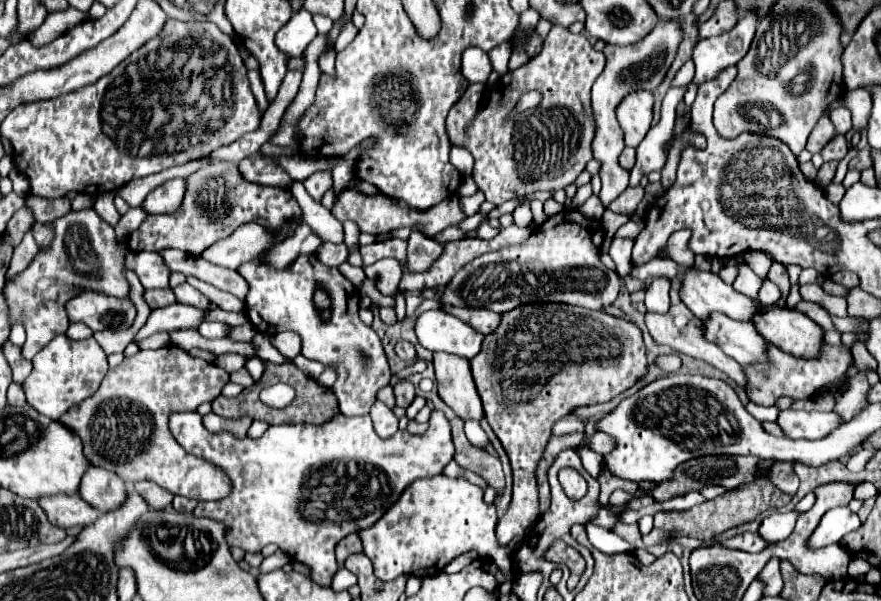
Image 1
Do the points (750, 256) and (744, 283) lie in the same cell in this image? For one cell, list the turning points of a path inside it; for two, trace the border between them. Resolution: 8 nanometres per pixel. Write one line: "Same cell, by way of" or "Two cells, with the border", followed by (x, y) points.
Two cells, with the border (745, 264), (747, 264), (759, 277), (761, 277), (762, 280)

